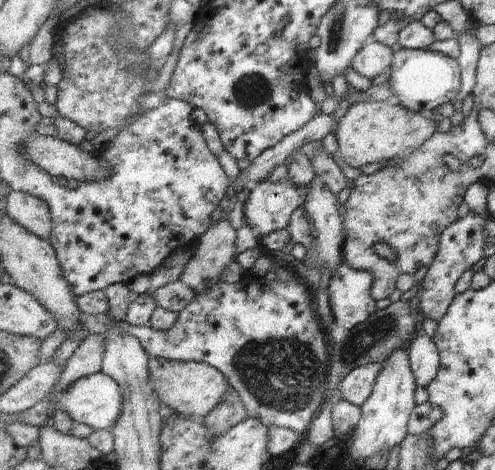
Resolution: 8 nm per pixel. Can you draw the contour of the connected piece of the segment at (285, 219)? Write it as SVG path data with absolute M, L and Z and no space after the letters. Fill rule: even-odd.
M291 177L273 182L260 182L249 191L244 204L244 222L260 237L287 229L293 212L306 203L310 186L299 188Z

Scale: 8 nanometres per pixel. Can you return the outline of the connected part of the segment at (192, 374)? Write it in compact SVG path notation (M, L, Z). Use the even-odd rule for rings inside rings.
M147 354L147 358L149 358L150 385L154 394L165 406L173 408L181 417L196 419L206 417L211 410L223 404L223 400L234 390L223 373L209 363L167 360L167 358L155 358L151 354Z

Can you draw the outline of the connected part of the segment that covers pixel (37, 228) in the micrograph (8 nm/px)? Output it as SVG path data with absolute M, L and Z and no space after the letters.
M11 191L6 197L6 212L29 229L29 232L49 241L54 224L51 209L46 200L23 191Z

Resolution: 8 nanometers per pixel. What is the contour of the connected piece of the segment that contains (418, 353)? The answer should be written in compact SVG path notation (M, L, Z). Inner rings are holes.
M419 332L409 346L409 356L416 384L427 390L431 382L439 376L439 370L442 367L438 344L435 344L434 338Z

